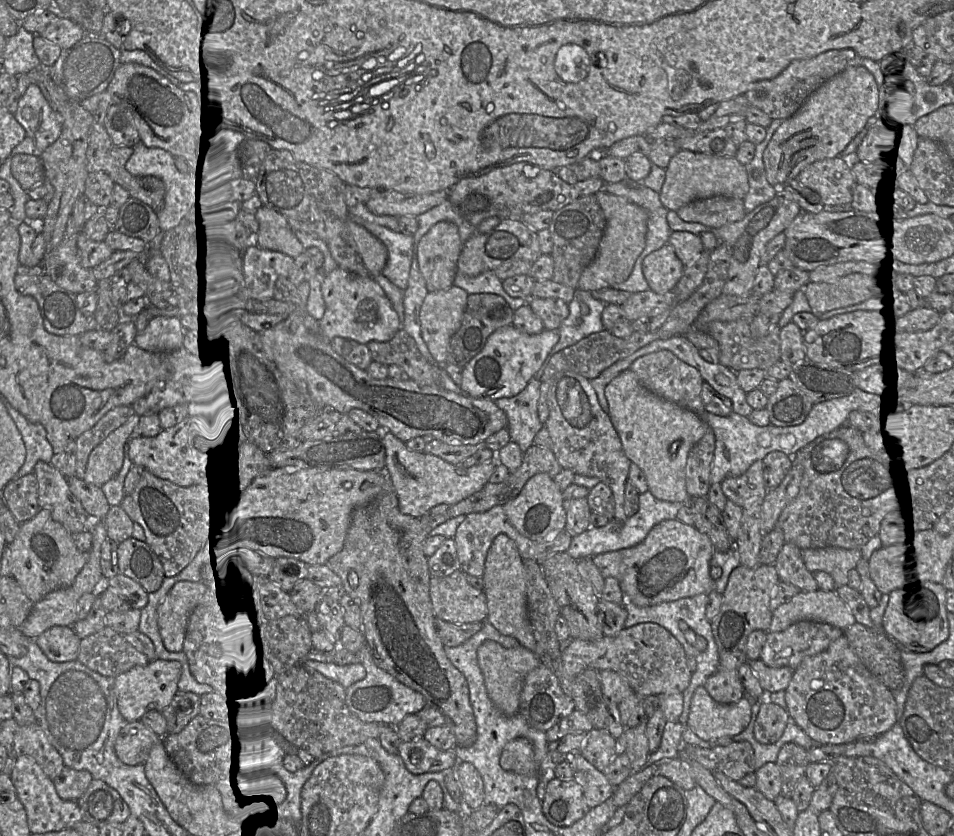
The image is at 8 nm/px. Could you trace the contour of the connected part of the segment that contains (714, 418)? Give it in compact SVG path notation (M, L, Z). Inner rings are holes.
M855 388L849 395L815 404L803 423L796 426L778 427L774 425L757 426L748 417L731 412L728 416L705 413L705 421L715 435L715 453L710 473L710 486L729 477L743 475L750 466L770 452L780 451L793 456L817 437L832 432L848 424L848 416L852 411L869 412L873 415L881 410L891 410L895 407L882 407L882 398L876 394Z

